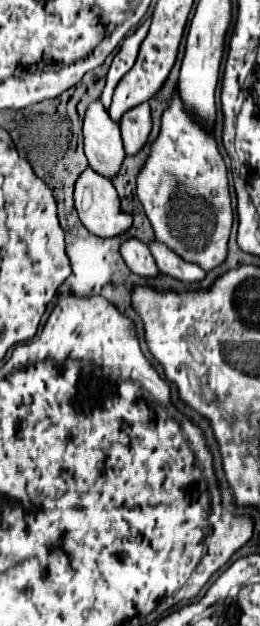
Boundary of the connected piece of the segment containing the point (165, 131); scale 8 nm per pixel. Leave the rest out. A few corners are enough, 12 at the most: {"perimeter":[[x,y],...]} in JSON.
{"perimeter":[[177,94],[137,176],[155,238],[205,272],[233,224],[213,134]]}

